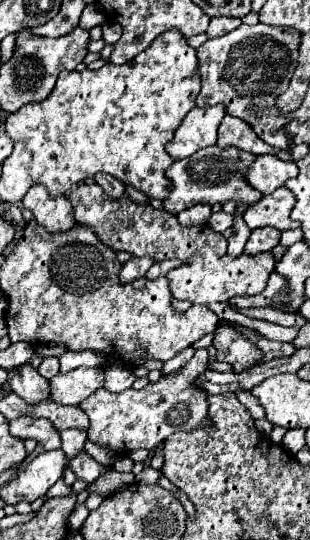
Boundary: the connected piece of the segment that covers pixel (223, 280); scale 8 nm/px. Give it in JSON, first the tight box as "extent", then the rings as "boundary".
{"extent":[169,248,275,304],"boundary":[[[225,248],[225,256],[211,256],[211,258],[197,258],[191,264],[183,264],[171,270],[169,288],[173,298],[189,300],[193,304],[211,304],[211,302],[227,302],[233,296],[255,296],[261,294],[267,286],[267,280],[275,266],[273,252],[261,252],[255,256],[241,254],[237,258],[229,258]]]}

